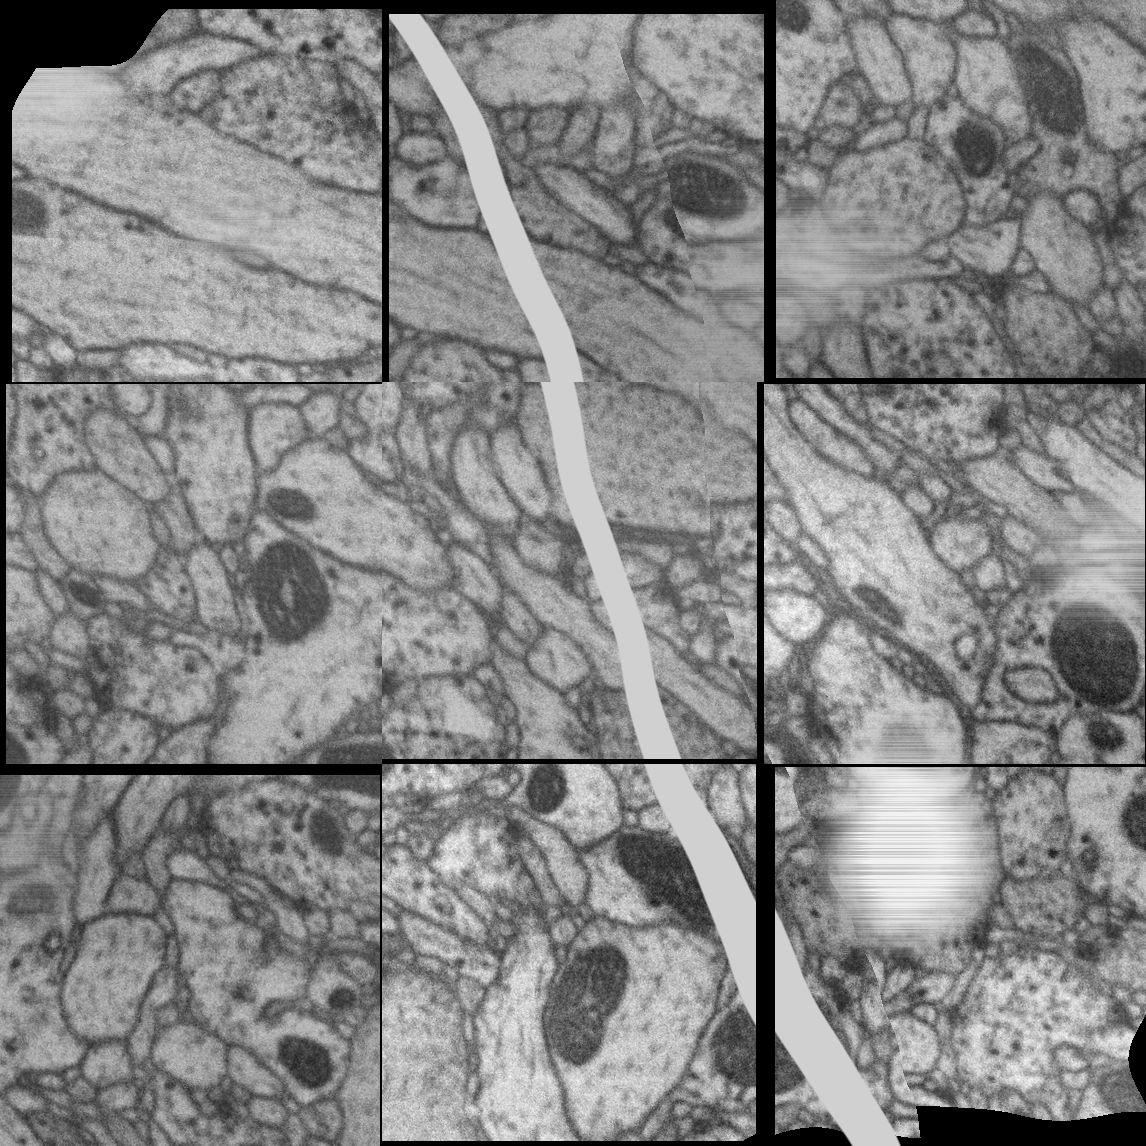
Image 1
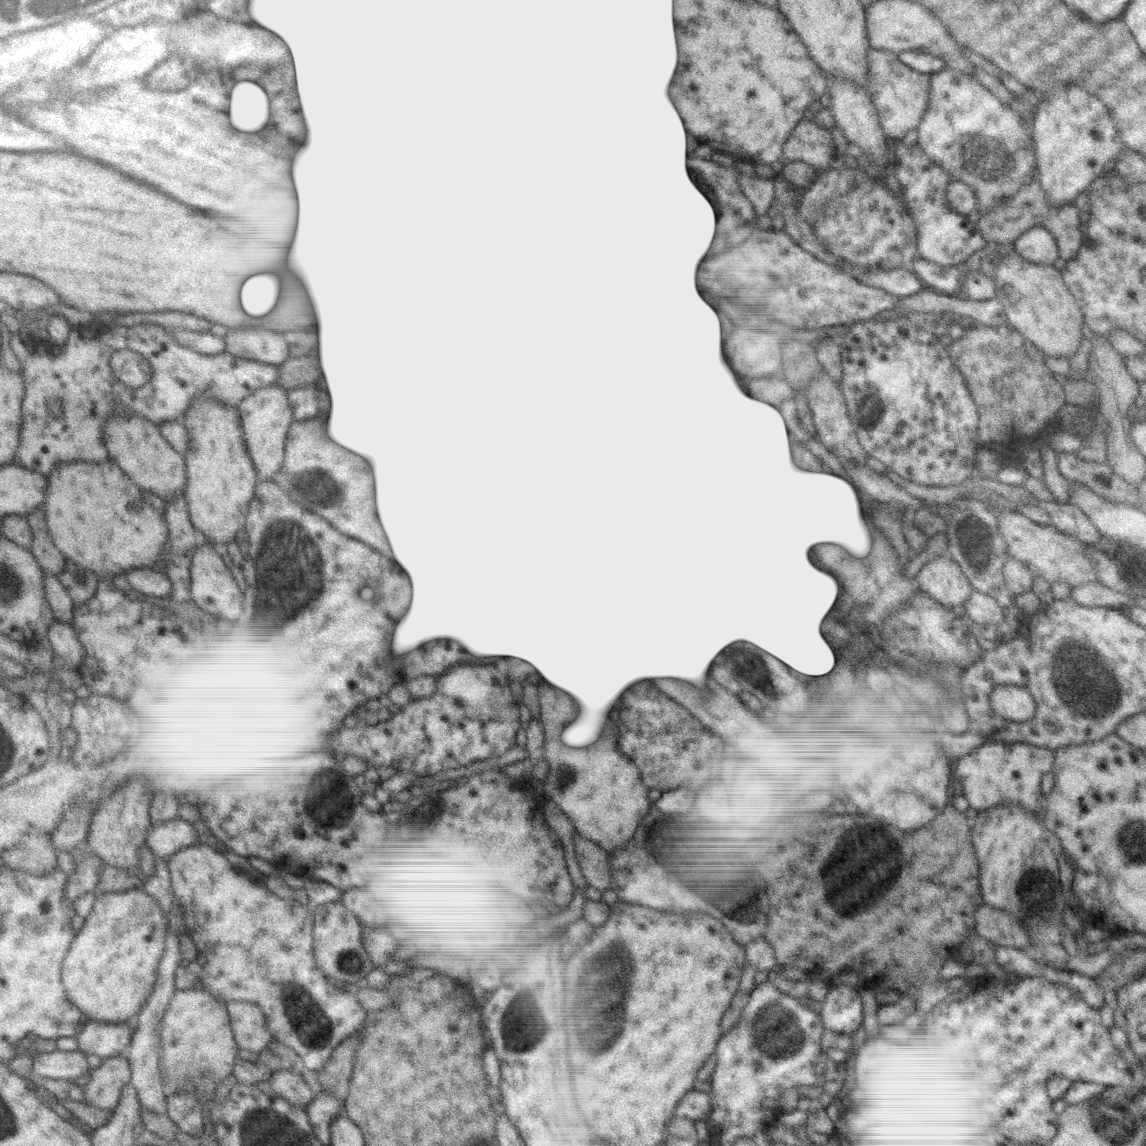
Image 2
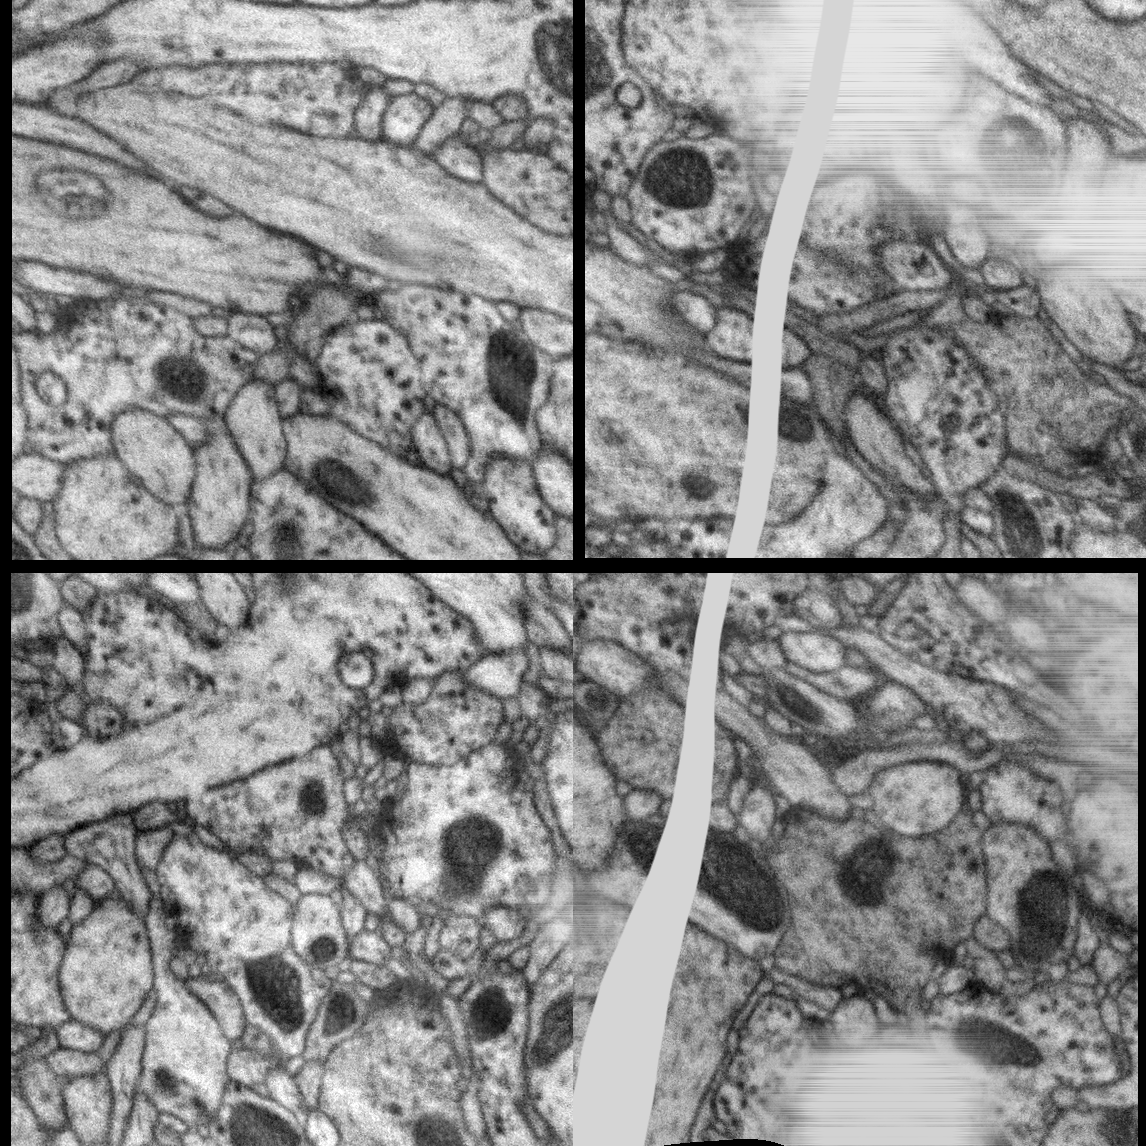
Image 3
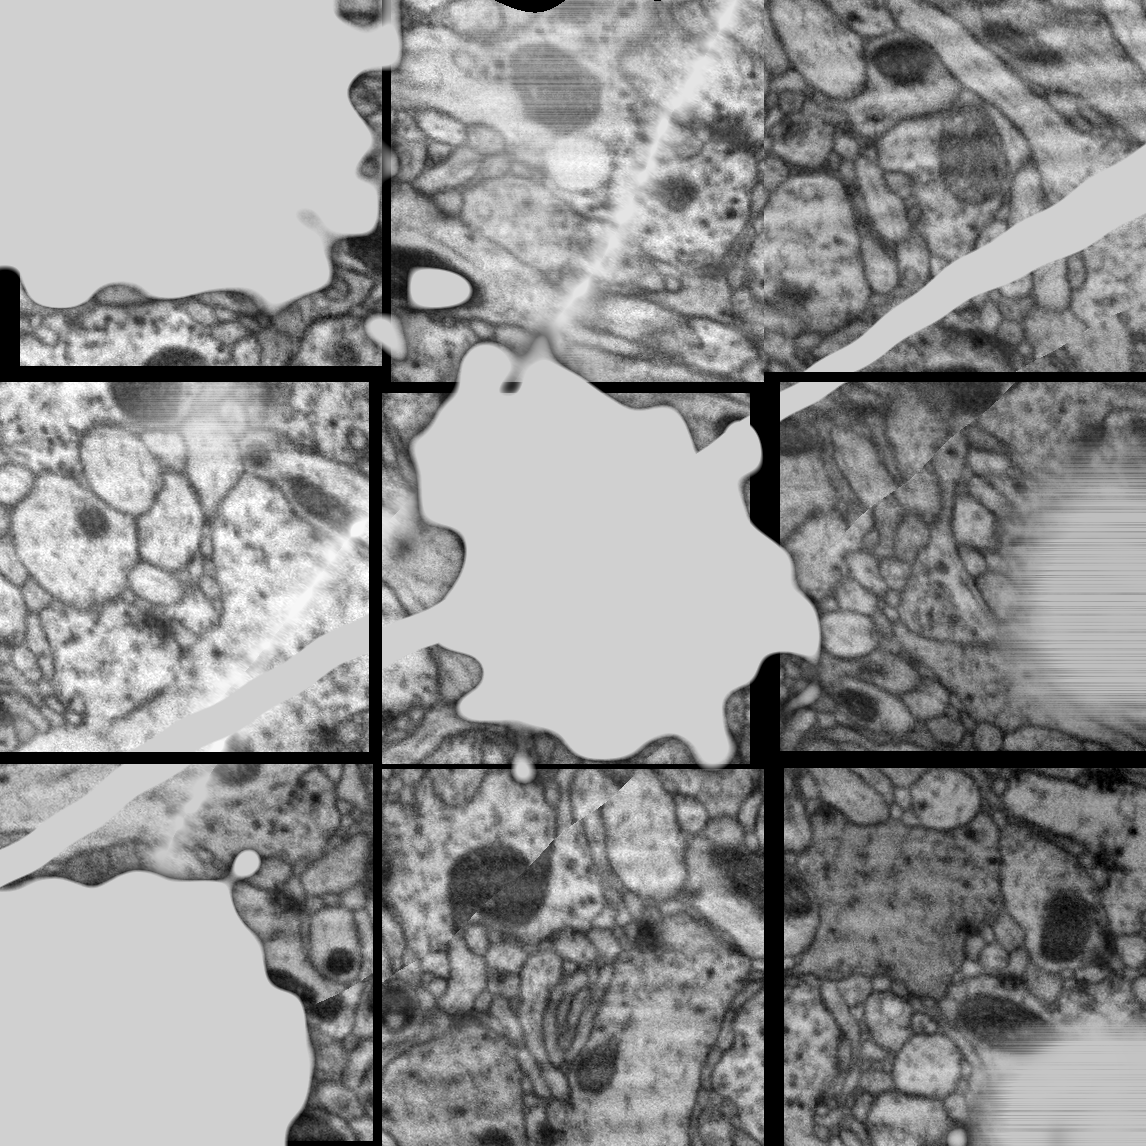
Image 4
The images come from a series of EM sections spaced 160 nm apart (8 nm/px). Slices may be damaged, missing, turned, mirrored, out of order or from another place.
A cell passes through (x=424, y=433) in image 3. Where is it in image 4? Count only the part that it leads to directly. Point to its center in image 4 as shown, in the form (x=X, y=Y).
(x=390, y=488)

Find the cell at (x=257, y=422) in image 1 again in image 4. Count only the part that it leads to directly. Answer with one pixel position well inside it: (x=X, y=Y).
(x=216, y=464)

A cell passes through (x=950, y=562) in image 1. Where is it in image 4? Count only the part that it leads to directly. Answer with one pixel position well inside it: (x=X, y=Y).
(x=1002, y=598)

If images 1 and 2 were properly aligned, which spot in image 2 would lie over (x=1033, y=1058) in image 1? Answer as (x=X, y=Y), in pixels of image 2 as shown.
(x=1014, y=1077)

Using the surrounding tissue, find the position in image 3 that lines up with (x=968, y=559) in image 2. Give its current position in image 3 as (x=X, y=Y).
(x=1017, y=552)

